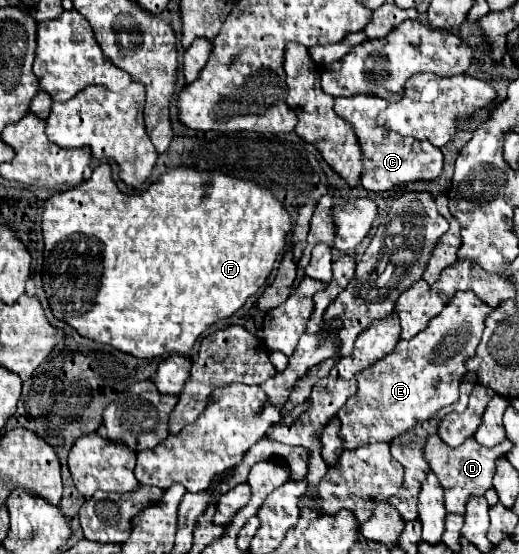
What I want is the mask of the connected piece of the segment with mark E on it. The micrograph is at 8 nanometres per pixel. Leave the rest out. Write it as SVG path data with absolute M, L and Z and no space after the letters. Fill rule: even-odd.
M473 291L457 293L445 309L429 321L429 325L417 333L413 339L397 341L395 349L385 355L383 359L375 361L371 367L357 373L357 393L347 399L347 403L339 409L341 419L341 437L345 439L345 449L355 449L359 443L373 443L373 441L393 441L413 425L431 419L441 407L447 407L457 401L459 397L459 381L465 375L465 361L475 355L475 349L481 341L485 319L493 309L487 307L483 301L475 297Z

